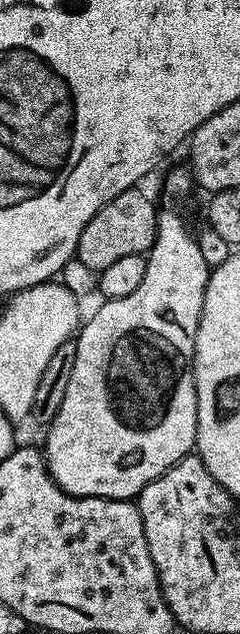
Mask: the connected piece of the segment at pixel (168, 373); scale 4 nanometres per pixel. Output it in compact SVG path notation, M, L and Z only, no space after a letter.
M172 207L159 208L156 217L156 240L150 250L146 252L146 274L142 276L142 281L138 285L138 289L134 289L134 293L130 293L126 297L118 297L117 299L110 299L101 302L101 307L93 313L92 316L87 316L86 322L79 328L78 334L75 336L74 342L76 344L76 356L74 357L74 369L70 372L70 385L66 385L66 397L62 397L62 405L58 409L58 413L54 417L52 423L47 424L46 431L48 436L42 442L42 450L44 453L44 462L48 464L48 472L52 474L52 479L58 486L63 489L68 495L75 495L77 497L87 497L89 499L127 499L129 501L135 500L139 496L140 490L150 481L154 481L162 473L166 473L176 464L179 459L183 459L185 455L189 454L196 446L196 426L198 425L198 401L196 400L196 382L194 381L194 369L192 362L194 361L194 345L196 344L196 334L198 333L198 321L202 317L202 301L206 293L206 285L208 284L208 276L210 268L202 257L202 249L199 247L199 241L194 231L188 228L188 223L175 211Z

